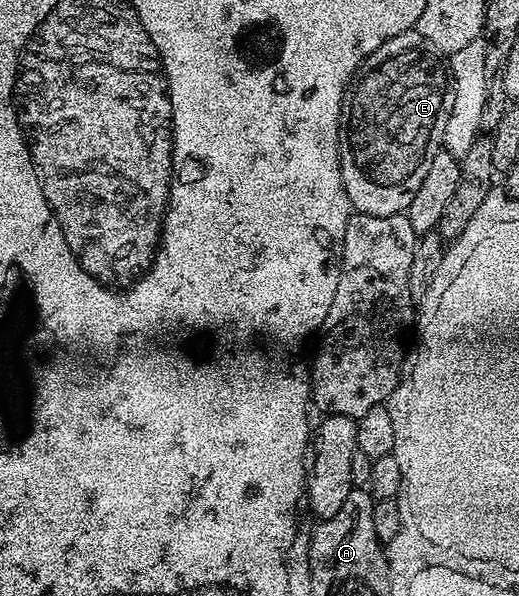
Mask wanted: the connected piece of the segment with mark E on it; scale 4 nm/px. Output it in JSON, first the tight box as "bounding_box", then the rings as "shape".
{"bounding_box":[338,29,451,216],"shape":[[[415,29],[404,32],[400,36],[392,36],[384,44],[380,44],[380,48],[376,48],[376,52],[372,52],[364,59],[347,89],[346,97],[342,99],[342,115],[338,129],[338,159],[342,169],[344,192],[348,192],[348,200],[357,213],[368,216],[392,216],[393,214],[401,214],[410,207],[412,196],[416,196],[416,192],[420,189],[420,184],[428,172],[428,167],[432,164],[432,156],[436,156],[438,151],[443,149],[442,137],[448,121],[450,101],[451,76],[448,73],[447,63],[437,48],[429,43],[424,36],[418,34]]]}

